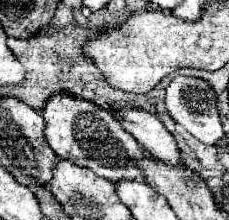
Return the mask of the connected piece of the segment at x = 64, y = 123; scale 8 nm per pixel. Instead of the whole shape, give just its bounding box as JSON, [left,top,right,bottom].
[43,94,145,184]

